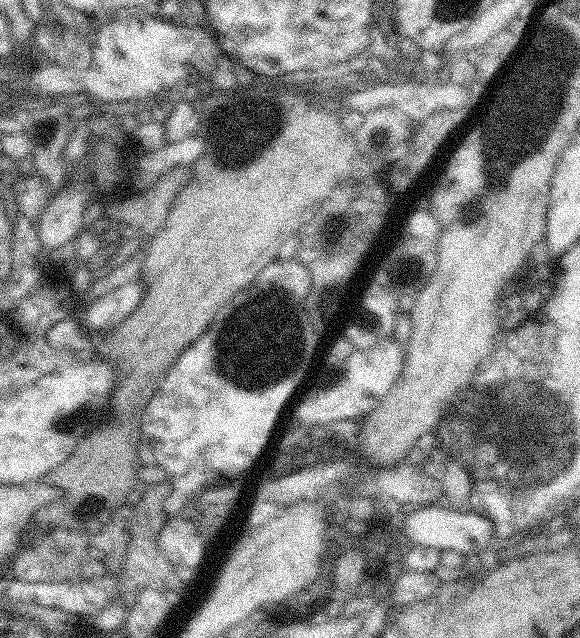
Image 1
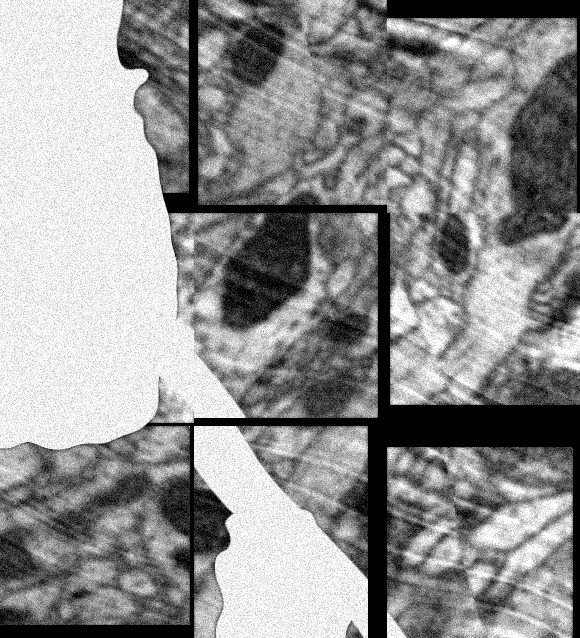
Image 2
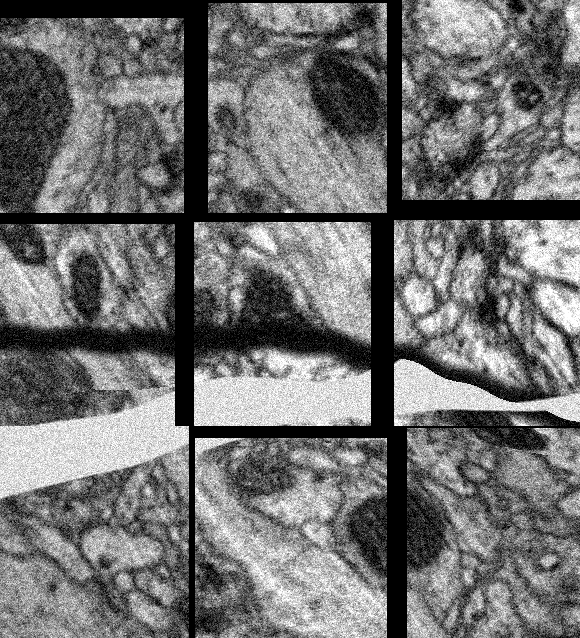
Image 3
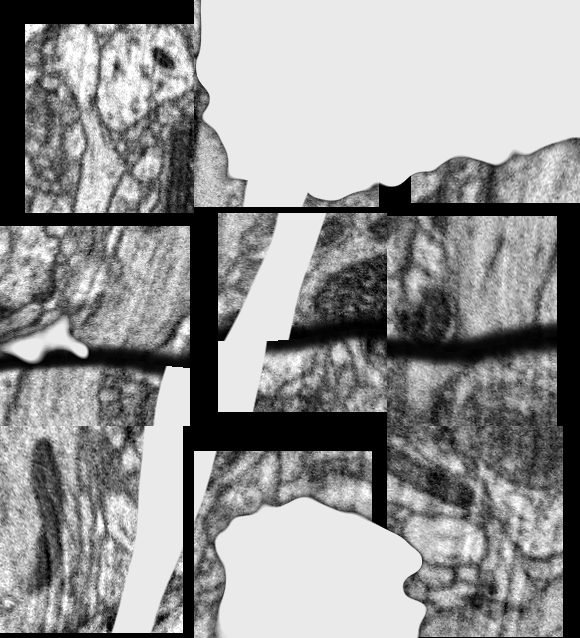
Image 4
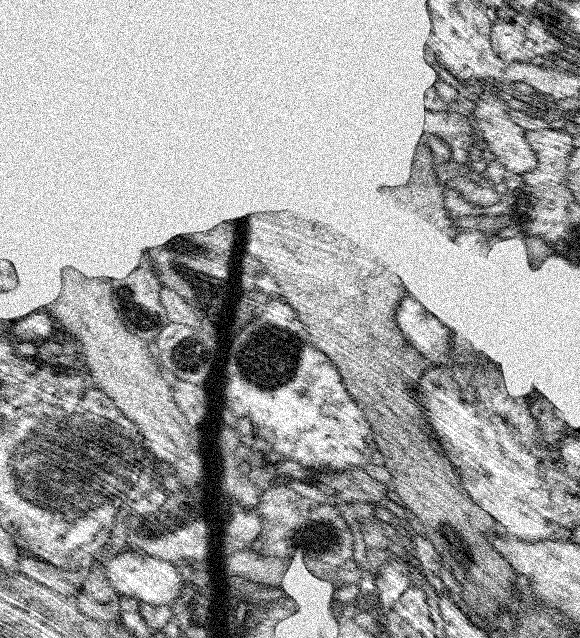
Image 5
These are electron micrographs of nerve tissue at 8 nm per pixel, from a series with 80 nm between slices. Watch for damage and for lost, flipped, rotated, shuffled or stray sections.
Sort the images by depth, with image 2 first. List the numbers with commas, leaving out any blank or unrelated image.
2, 3, 1, 5, 4

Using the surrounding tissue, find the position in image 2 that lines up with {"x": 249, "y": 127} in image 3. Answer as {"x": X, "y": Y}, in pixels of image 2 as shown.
{"x": 342, "y": 128}

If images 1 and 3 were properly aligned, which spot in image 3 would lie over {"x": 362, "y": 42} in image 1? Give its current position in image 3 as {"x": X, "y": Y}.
{"x": 244, "y": 8}

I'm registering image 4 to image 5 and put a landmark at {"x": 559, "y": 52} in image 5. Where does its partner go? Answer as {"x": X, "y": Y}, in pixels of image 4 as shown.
{"x": 38, "y": 76}

